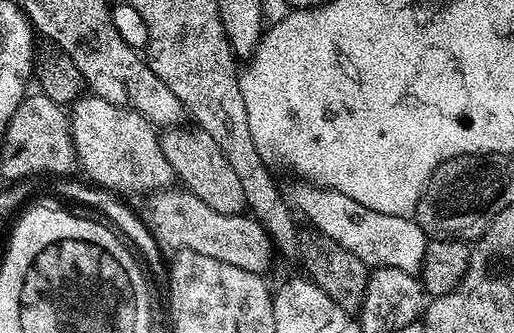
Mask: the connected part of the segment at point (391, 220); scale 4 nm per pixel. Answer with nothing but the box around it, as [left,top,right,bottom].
[283,178,427,274]

